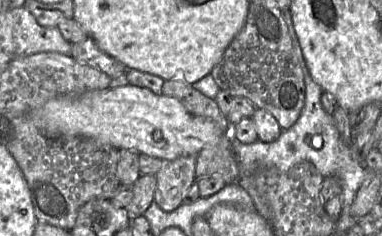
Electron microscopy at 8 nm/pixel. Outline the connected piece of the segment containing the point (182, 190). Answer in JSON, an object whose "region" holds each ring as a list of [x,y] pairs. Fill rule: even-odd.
{"region":[[[191,154],[174,160],[162,160],[160,170],[155,174],[157,186],[154,201],[163,211],[171,212],[179,207],[188,189],[197,180],[195,176],[197,156],[198,154]]]}

